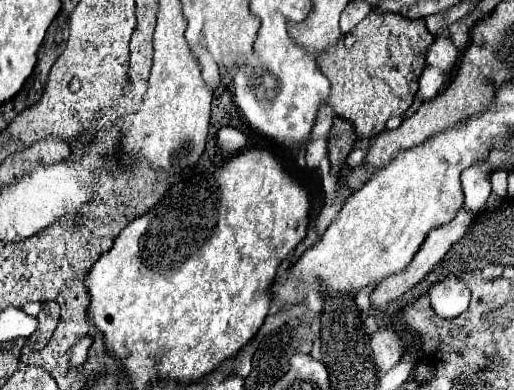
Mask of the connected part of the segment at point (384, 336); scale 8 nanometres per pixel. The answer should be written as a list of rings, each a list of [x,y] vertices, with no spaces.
[[[384,328],[370,336],[370,350],[372,360],[378,366],[378,372],[388,372],[400,362],[404,354],[404,344],[392,330]]]

